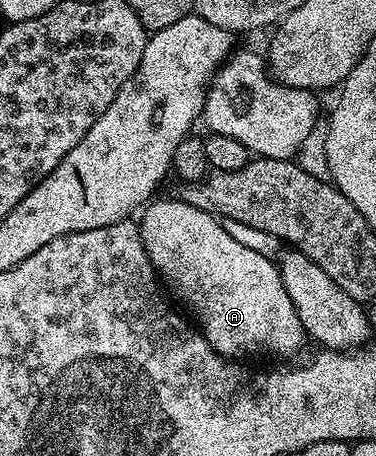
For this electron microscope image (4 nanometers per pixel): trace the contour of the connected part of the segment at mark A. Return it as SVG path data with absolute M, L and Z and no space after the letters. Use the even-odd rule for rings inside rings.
M177 197L162 198L151 201L149 205L141 211L140 229L142 231L142 243L148 252L148 260L154 266L154 273L167 287L168 285L174 289L174 294L194 313L193 321L200 324L200 329L205 334L208 344L212 344L212 348L216 348L218 354L224 354L227 358L235 360L241 359L241 354L294 354L301 348L304 343L304 331L300 324L300 316L296 316L296 308L292 308L292 300L288 300L288 292L284 292L284 284L282 277L278 271L277 265L269 257L261 254L260 251L252 251L251 248L244 247L243 244L237 243L231 236L221 227L219 219L215 215L204 212L200 208L192 208L192 204L183 202Z

